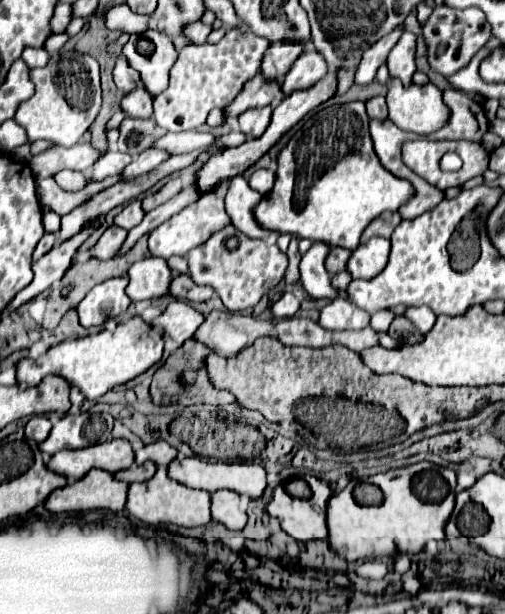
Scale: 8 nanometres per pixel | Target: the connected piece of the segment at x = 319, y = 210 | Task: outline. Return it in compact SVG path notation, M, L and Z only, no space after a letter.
M349 102L337 108L337 114L321 112L317 120L311 122L311 136L295 138L279 152L275 186L255 208L255 218L269 230L355 250L365 226L379 214L395 212L407 204L415 188L409 180L395 178L379 162L363 102Z

